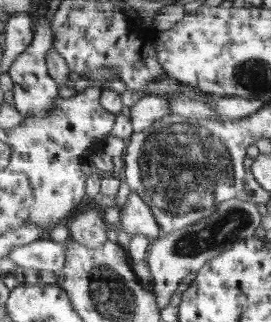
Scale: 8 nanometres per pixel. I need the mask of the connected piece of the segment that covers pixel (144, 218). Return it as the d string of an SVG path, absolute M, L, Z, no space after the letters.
M131 192L124 205L122 215L120 216L120 225L122 228L118 229L118 244L124 248L130 247L130 241L136 235L145 235L150 240L157 239L162 233L162 227L158 219L154 217L151 207L142 199L142 196L136 192Z

